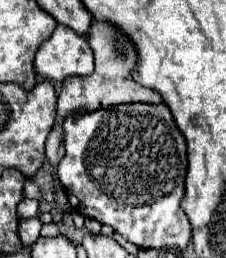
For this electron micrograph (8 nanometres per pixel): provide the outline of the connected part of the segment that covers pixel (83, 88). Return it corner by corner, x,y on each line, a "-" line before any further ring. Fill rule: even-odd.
94,20
90,30
88,30
88,44
94,50
94,58
96,58
96,68
90,76
86,78
78,78
78,76
70,76
64,80
64,88
58,96
58,118
56,118
56,126
52,128
52,134
46,140
46,158
52,164
52,178
54,178
54,200
58,206
58,212
64,216
68,214
70,206
68,206
68,198
62,190
62,184
58,180
58,162
62,160
62,122
66,116
76,114
76,112
94,112
98,108
106,108
106,106
114,106
114,104
128,104
128,102
148,102
148,104
162,104
164,98
150,90
140,86
134,78
132,78
132,70
138,64
138,52
134,42
114,24
104,22
104,20

